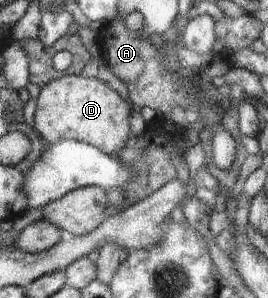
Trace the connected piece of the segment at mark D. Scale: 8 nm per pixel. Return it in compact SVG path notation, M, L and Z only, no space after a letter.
M66 74L41 86L33 117L33 127L46 144L62 138L78 140L113 156L127 144L131 135L129 119L134 111L107 83L82 74Z

